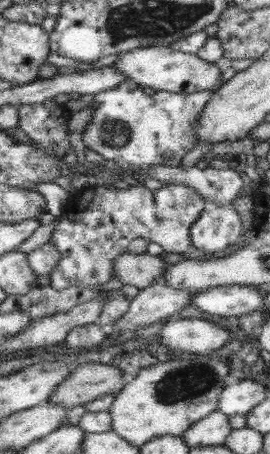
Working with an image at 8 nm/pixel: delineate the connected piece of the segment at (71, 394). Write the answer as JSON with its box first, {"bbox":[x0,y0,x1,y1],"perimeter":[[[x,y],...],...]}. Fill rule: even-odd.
{"bbox":[49,362,127,408],"perimeter":[[[87,362],[77,366],[59,389],[49,397],[49,404],[72,408],[95,401],[105,395],[119,393],[127,384],[125,372],[119,366]]]}

